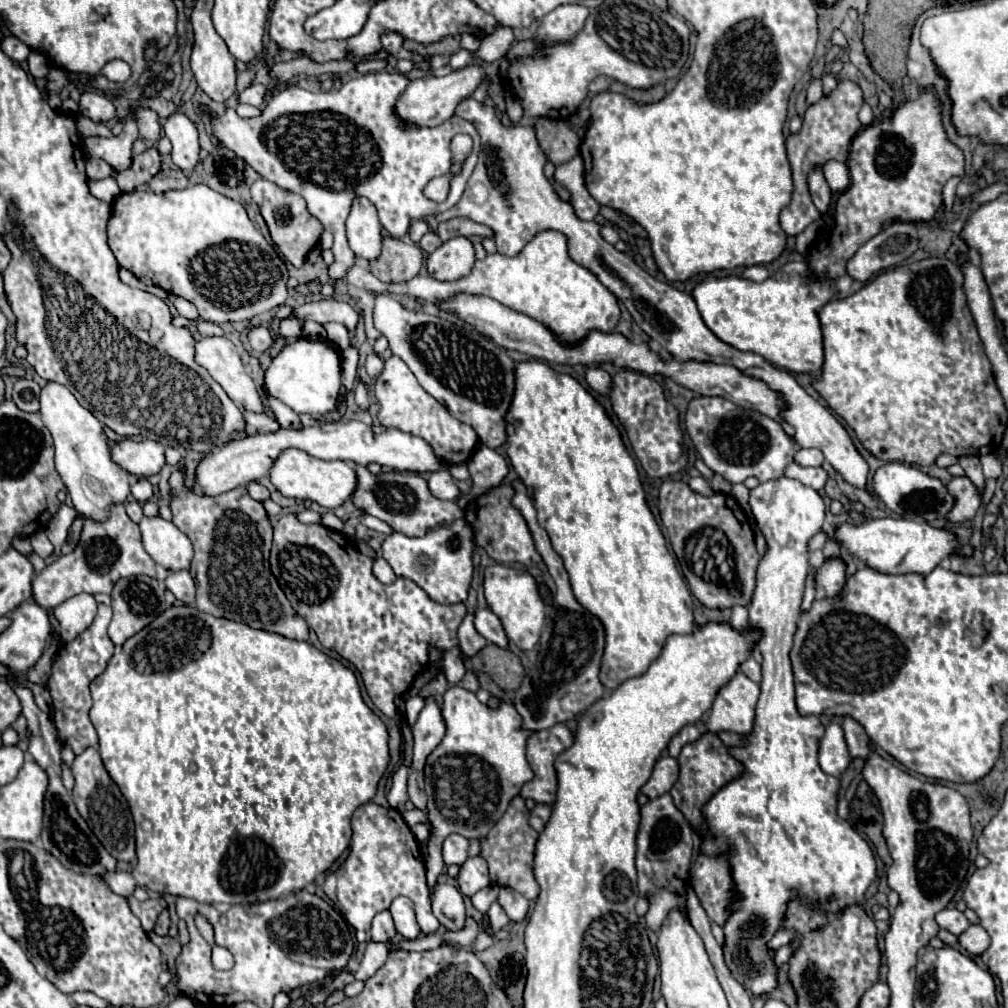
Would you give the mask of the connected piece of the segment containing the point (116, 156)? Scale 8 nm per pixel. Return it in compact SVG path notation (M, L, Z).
M133 118L125 120L123 124L123 132L119 136L113 138L85 138L85 148L87 154L91 158L103 158L107 160L117 172L125 170L131 166L131 158L133 158L133 142L139 136L139 128L137 122Z

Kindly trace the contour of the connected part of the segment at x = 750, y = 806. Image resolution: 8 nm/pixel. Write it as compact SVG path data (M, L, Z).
M779 478L779 480L769 480L769 482L763 482L759 484L757 488L751 490L751 498L749 498L749 506L753 510L753 516L757 520L757 526L759 530L763 532L765 540L767 540L767 554L761 558L759 562L759 568L757 568L757 588L755 588L755 594L753 594L753 602L749 606L749 626L753 630L757 630L761 634L761 638L757 640L757 648L761 650L763 654L763 662L761 662L761 674L763 674L763 680L761 680L761 696L759 696L759 702L757 702L757 716L755 716L755 728L753 732L749 734L749 746L745 748L731 748L731 754L743 762L745 766L745 772L743 776L735 778L733 782L729 782L727 786L723 786L705 806L703 806L703 816L707 818L707 824L709 824L709 838L705 838L701 842L701 852L705 854L721 854L721 852L729 852L729 860L731 860L731 874L733 874L733 882L735 882L735 890L741 894L741 900L735 902L731 906L731 916L727 918L727 924L723 926L725 930L725 946L723 946L723 954L725 954L725 962L727 966L731 968L731 974L735 976L735 980L739 980L751 994L759 996L759 994L767 994L771 992L775 986L777 986L777 968L773 964L773 950L767 948L767 942L773 938L773 934L779 930L781 926L781 918L783 918L783 912L785 912L785 904L787 900L791 900L791 896L795 894L801 894L801 898L807 902L807 904L821 904L825 910L837 910L837 908L843 908L847 904L853 904L853 902L861 902L863 900L863 894L865 890L869 888L869 884L875 880L875 858L873 858L873 852L869 848L869 844L853 830L853 826L845 820L841 820L837 816L837 792L839 792L839 778L835 776L829 776L825 774L819 764L817 764L817 750L819 750L819 740L823 738L823 724L819 722L817 716L801 716L795 708L795 690L793 690L793 672L791 672L791 662L789 662L789 650L793 646L793 634L795 634L795 622L799 618L799 612L801 612L801 598L803 598L803 580L807 578L807 572L811 570L811 564L809 564L809 552L807 552L807 542L813 534L817 534L823 526L823 520L825 520L825 504L823 504L823 498L819 496L817 490L809 488L809 486L803 486L801 482L793 480L793 478Z

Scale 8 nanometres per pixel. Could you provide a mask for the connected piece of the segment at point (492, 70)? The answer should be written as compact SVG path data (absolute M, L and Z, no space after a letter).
M503 56L499 62L493 62L493 64L487 64L487 66L475 66L475 64L471 64L471 66L463 68L463 70L455 70L455 72L443 76L443 78L425 76L425 78L413 80L413 82L407 84L407 88L397 98L397 102L395 102L395 114L405 124L427 126L427 128L439 126L439 124L443 124L445 120L449 120L453 116L459 100L463 100L463 98L467 98L467 96L473 94L473 90L481 82L481 76L489 74L493 78L493 82L499 82L499 76L503 78L505 70L507 70L507 58Z

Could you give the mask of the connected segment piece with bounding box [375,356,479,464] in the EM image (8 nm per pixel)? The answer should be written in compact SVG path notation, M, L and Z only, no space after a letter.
M391 356L389 360L385 360L385 370L375 380L375 396L381 408L379 422L385 428L397 428L401 432L421 436L433 446L435 454L447 464L467 462L477 450L479 440L475 430L469 424L463 424L457 418L453 418L443 404L439 404L431 394L427 394L401 358Z

